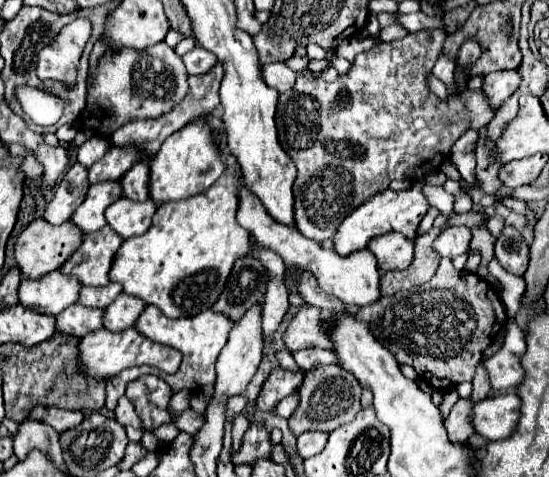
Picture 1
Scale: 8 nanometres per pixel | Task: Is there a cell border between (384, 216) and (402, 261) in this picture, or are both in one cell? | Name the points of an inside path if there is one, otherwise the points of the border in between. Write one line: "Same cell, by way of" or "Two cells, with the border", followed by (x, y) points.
Two cells, with the border (367, 248), (367, 245), (370, 242), (372, 242), (374, 238), (377, 238), (379, 235), (389, 234), (392, 232), (403, 234), (407, 239), (414, 240)

